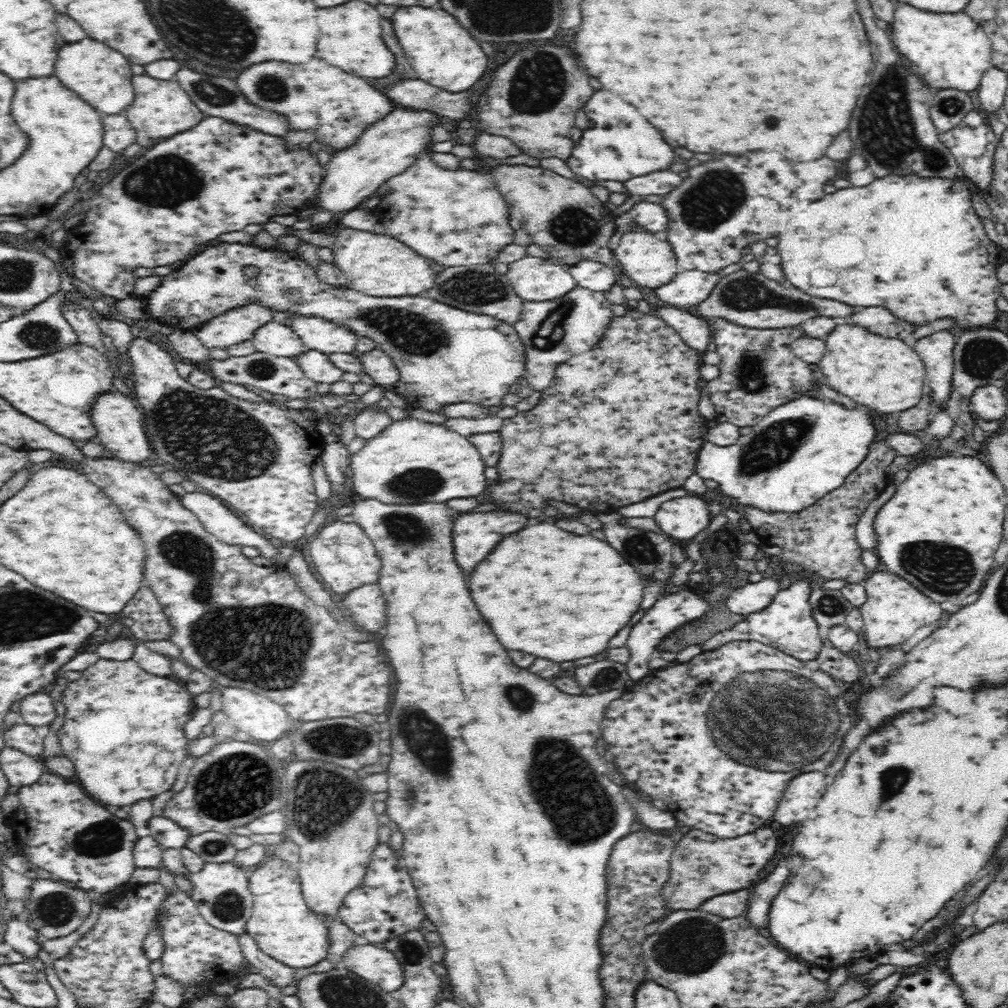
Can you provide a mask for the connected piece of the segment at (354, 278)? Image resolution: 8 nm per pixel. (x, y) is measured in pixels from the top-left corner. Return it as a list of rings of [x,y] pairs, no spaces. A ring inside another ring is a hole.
[[[342,228],[335,236],[333,263],[344,273],[347,286],[368,296],[418,296],[434,286],[434,270],[426,257],[389,235]]]

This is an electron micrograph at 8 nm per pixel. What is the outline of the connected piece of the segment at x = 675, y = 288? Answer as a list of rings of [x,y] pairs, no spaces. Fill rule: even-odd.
[[[679,272],[664,286],[655,288],[656,298],[668,307],[688,309],[702,302],[722,277],[719,273]]]

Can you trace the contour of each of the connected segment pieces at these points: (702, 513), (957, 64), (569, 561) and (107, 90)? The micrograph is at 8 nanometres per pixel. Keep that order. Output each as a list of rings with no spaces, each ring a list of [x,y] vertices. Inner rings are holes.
[[[689,494],[692,496],[664,502],[656,514],[660,528],[678,540],[690,540],[704,532],[713,519],[708,502],[700,494]]]
[[[898,4],[894,10],[894,20],[892,20],[892,30],[894,30],[894,44],[902,55],[911,60],[911,64],[918,64],[918,72],[920,72],[923,80],[933,87],[938,88],[958,88],[966,92],[976,90],[980,82],[981,76],[992,67],[992,45],[990,45],[990,37],[986,32],[972,20],[970,16],[966,16],[964,12],[956,12],[956,14],[948,14],[948,12],[926,12],[920,8],[914,8],[910,4]]]
[[[542,522],[542,524],[530,524],[526,528],[522,528],[520,532],[514,532],[510,536],[506,536],[506,540],[502,540],[498,544],[498,548],[494,548],[494,552],[482,562],[480,568],[474,570],[474,574],[470,574],[468,578],[468,588],[472,594],[472,600],[476,604],[476,608],[480,610],[482,618],[486,620],[486,624],[490,626],[490,630],[494,632],[494,636],[498,638],[498,642],[506,648],[506,650],[520,650],[526,654],[532,654],[536,658],[546,658],[552,662],[568,662],[568,660],[578,660],[578,658],[586,658],[586,656],[594,656],[602,650],[608,648],[608,642],[630,622],[630,618],[638,612],[640,602],[642,602],[642,582],[638,572],[614,550],[610,548],[606,542],[600,542],[592,536],[576,536],[570,532],[560,530],[556,524],[550,522]]]
[[[58,16],[56,21],[62,39],[70,44],[82,40],[82,44],[62,48],[54,69],[54,77],[66,90],[72,91],[78,99],[82,100],[82,103],[88,104],[99,115],[123,114],[134,98],[132,84],[130,84],[132,72],[126,58],[114,52],[112,48],[104,48],[102,44],[96,44],[92,39],[84,40],[86,32],[78,28],[78,24],[74,24],[70,18]]]

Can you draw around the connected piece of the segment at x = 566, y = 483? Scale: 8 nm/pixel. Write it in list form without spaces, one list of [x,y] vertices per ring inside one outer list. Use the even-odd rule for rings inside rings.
[[[628,309],[626,316],[614,317],[610,330],[606,332],[606,336],[602,338],[602,343],[598,344],[598,348],[594,348],[588,354],[574,356],[567,365],[560,366],[556,370],[554,384],[544,390],[542,402],[538,406],[527,411],[518,411],[514,417],[503,420],[502,428],[499,431],[502,448],[499,462],[496,464],[498,478],[489,483],[494,486],[487,486],[485,490],[488,490],[488,500],[508,500],[508,502],[492,504],[492,512],[518,512],[522,516],[534,516],[530,520],[536,520],[536,516],[542,516],[546,506],[550,506],[552,502],[564,502],[564,504],[572,504],[572,506],[594,510],[597,513],[606,513],[606,510],[616,512],[620,506],[636,504],[650,496],[656,496],[657,493],[682,486],[684,480],[695,474],[698,451],[706,441],[705,434],[708,429],[707,418],[697,410],[699,391],[696,382],[701,376],[699,368],[702,364],[701,355],[687,348],[678,334],[660,317],[646,315],[641,311],[631,309]],[[562,470],[564,470],[564,480],[558,480],[556,472],[562,472]]]

